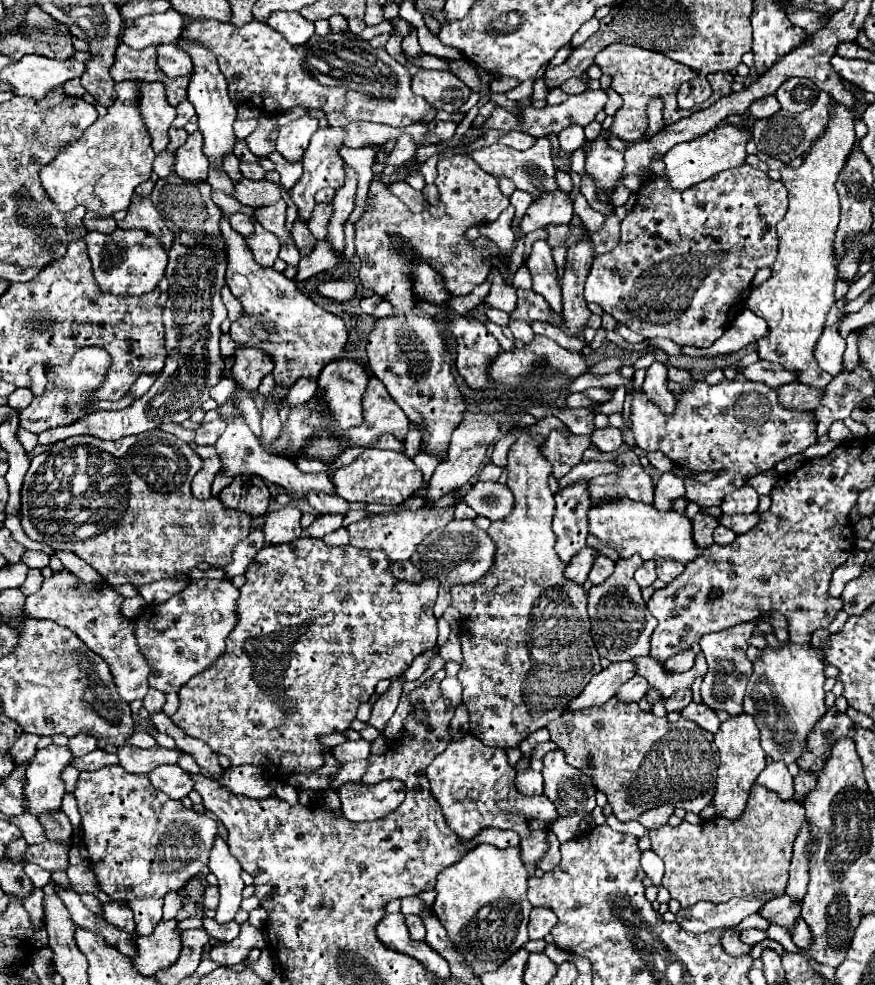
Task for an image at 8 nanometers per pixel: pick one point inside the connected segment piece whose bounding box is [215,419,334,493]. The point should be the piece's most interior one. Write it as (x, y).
(239, 452)

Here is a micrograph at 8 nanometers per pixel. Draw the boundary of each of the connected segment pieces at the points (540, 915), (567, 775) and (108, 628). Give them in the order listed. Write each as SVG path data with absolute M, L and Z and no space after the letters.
M534 907L530 913L530 923L528 923L528 937L530 939L544 939L552 927L556 925L556 915L552 909L546 907Z
M562 749L548 753L544 759L544 795L556 805L560 817L590 813L596 807L596 789L580 779L578 769L564 761Z
M70 571L54 573L50 579L42 583L42 589L30 597L26 597L22 613L28 619L50 619L58 625L70 629L86 643L88 649L98 653L110 667L116 689L120 697L130 703L134 699L144 699L148 691L148 675L150 665L138 649L134 637L134 621L120 615L120 605L124 597L118 595L108 583L82 583Z

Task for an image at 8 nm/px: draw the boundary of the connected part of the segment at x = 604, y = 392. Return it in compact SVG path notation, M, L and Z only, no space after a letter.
M588 389L586 395L588 395L590 399L594 399L594 401L598 401L598 403L606 403L606 401L612 399L614 389Z

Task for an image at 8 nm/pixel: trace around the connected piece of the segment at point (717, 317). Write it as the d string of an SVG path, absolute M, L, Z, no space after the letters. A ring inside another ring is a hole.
M654 157L650 173L654 179L642 183L634 209L622 221L618 247L594 259L584 287L586 301L598 303L618 323L646 339L664 337L678 345L710 347L740 315L752 289L754 273L776 261L776 225L788 209L788 191L782 181L772 181L750 165L718 173L684 193L668 189L662 157Z

